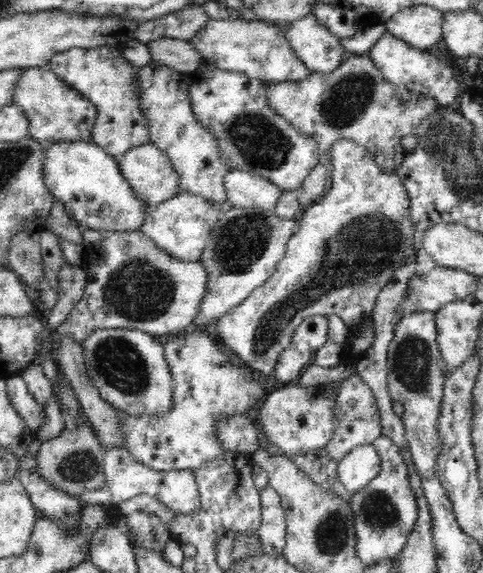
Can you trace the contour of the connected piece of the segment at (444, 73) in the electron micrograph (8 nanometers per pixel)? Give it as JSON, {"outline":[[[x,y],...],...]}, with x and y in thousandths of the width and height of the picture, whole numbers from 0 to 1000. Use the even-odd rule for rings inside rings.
{"outline":[[[799,54],[758,96],[801,141],[836,152],[859,164],[876,164],[886,171],[896,171],[907,183],[946,182],[954,168],[954,147],[942,138],[942,126],[909,105],[901,87],[867,89],[855,86],[851,79]]]}

